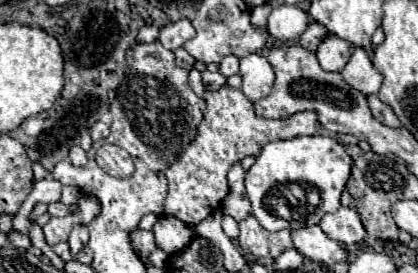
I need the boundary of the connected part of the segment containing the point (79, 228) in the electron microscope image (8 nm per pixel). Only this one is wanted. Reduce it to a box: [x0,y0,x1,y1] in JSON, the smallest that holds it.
[69,225,89,255]

